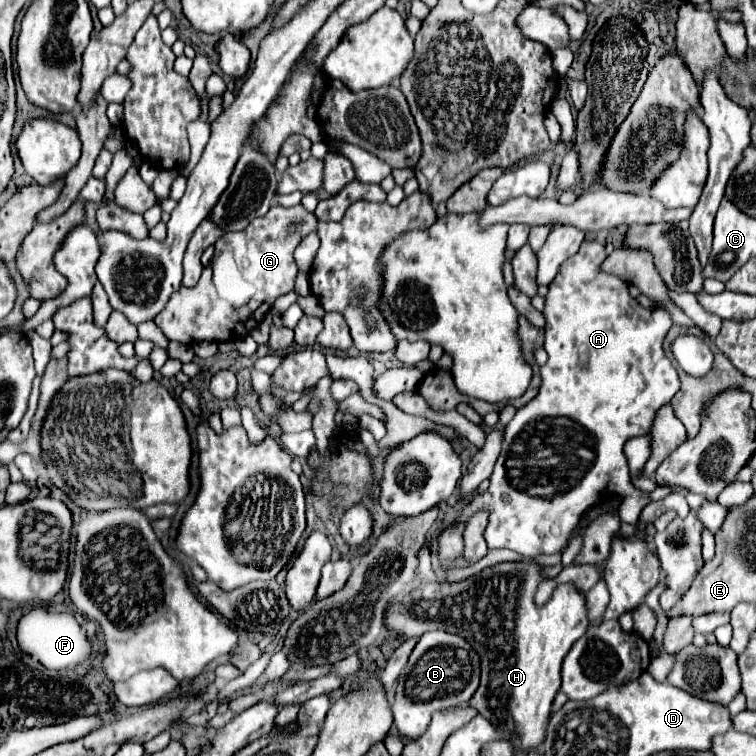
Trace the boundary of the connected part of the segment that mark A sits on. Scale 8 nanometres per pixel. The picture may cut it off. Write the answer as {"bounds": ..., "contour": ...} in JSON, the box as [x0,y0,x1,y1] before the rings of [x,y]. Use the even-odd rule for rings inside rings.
{"bounds":[437,240,679,568],"contour":[[[585,240],[579,248],[579,252],[571,258],[567,258],[561,268],[559,268],[559,274],[555,276],[555,280],[549,284],[549,292],[545,296],[545,320],[547,320],[547,326],[545,326],[545,352],[549,354],[549,360],[547,364],[541,366],[541,390],[539,394],[529,402],[525,404],[523,408],[517,410],[515,418],[507,424],[505,428],[505,442],[503,442],[503,450],[501,450],[501,456],[495,464],[495,470],[491,474],[491,486],[485,494],[475,494],[461,510],[461,514],[455,518],[455,522],[445,528],[439,538],[437,538],[437,554],[439,554],[439,562],[443,568],[449,568],[451,564],[455,564],[461,556],[463,556],[463,532],[465,532],[465,526],[469,522],[469,518],[477,512],[489,512],[489,524],[485,528],[485,542],[489,548],[509,548],[525,558],[535,558],[539,554],[561,554],[571,538],[571,532],[575,530],[575,526],[579,524],[579,520],[583,518],[583,514],[593,508],[595,504],[601,504],[609,498],[613,498],[615,494],[619,496],[625,496],[627,500],[627,522],[637,526],[639,522],[639,514],[643,510],[643,506],[649,502],[649,494],[647,492],[641,492],[637,488],[633,488],[631,484],[631,476],[629,476],[629,466],[627,466],[627,460],[625,460],[625,454],[623,454],[623,444],[629,440],[629,438],[635,438],[639,434],[647,434],[653,426],[653,418],[655,418],[655,412],[667,404],[673,394],[679,390],[679,378],[677,378],[677,372],[671,364],[671,360],[665,356],[665,350],[663,350],[663,342],[665,342],[665,336],[667,332],[671,330],[673,326],[673,320],[671,320],[671,314],[663,308],[643,308],[637,304],[635,298],[629,296],[629,288],[627,284],[617,278],[617,276],[611,276],[611,274],[603,274],[599,270],[599,264],[605,260],[605,248],[599,244],[599,242],[591,242],[591,240]]]}

